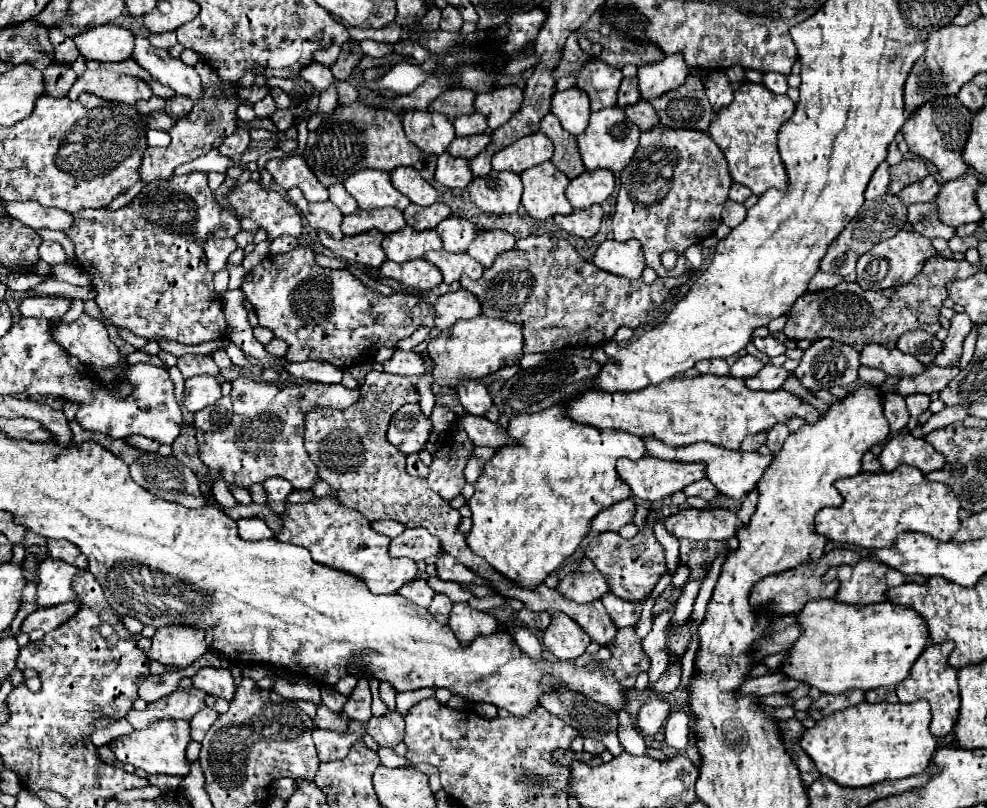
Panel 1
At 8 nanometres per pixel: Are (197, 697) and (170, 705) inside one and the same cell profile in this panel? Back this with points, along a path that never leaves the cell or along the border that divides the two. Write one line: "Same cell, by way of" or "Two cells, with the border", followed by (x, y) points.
Same cell, by way of (183, 711)

